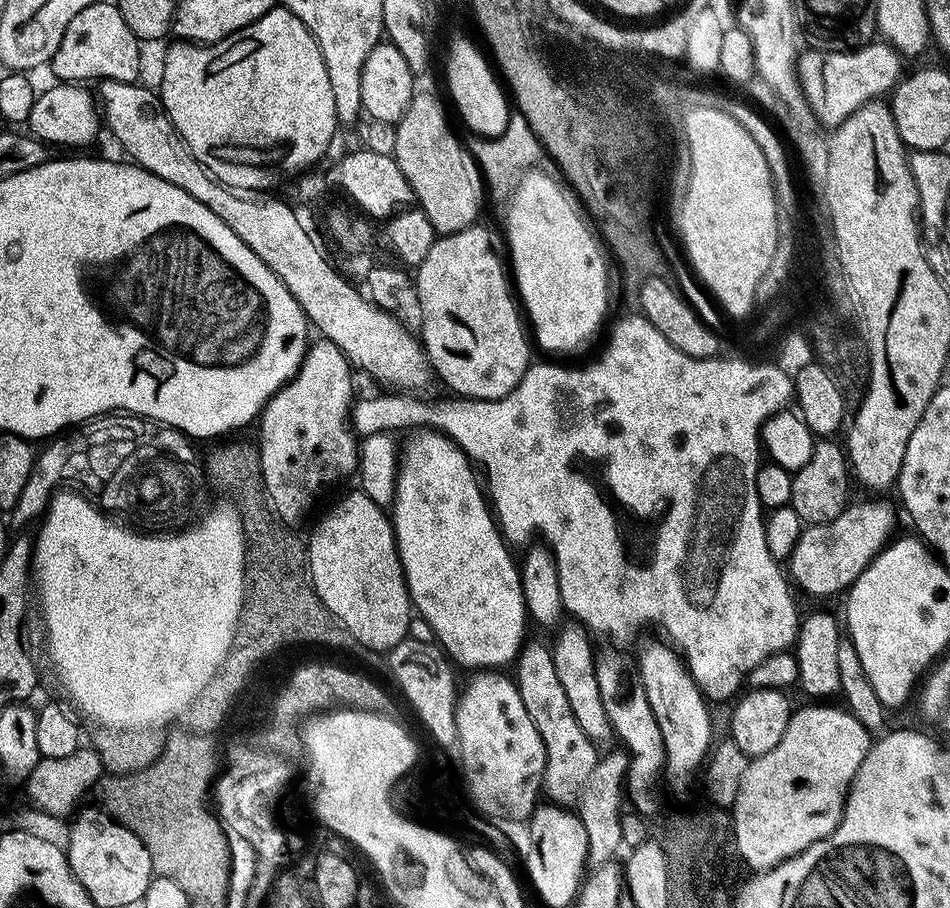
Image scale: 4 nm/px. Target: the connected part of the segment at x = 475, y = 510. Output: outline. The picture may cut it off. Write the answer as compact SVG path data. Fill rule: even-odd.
M424 430L420 434L405 452L403 449L396 473L395 499L390 505L396 551L400 553L413 609L430 624L439 647L457 665L465 664L468 668L511 665L522 651L526 640L524 620L529 619L520 585L520 568L508 553L509 545L486 503L485 493L482 488L480 493L472 477L473 465L463 449L438 431Z

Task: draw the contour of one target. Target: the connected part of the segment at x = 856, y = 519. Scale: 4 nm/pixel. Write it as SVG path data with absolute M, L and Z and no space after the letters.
M876 500L873 504L849 503L838 518L825 524L807 525L801 531L792 555L786 561L787 571L791 579L796 579L812 596L843 593L852 587L881 548L893 539L892 527L895 524L896 512L888 500Z

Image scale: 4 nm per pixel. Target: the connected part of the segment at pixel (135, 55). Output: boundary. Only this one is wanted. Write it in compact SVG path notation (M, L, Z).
M93 2L78 11L71 19L62 37L61 46L54 54L50 70L60 82L88 82L84 80L117 80L127 84L140 79L139 44L141 40L126 26L126 18L117 10L115 3Z

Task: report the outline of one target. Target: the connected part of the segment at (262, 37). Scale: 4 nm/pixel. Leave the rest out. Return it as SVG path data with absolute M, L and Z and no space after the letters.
M273 6L269 12L262 14L250 26L238 30L234 34L227 36L225 40L217 40L215 44L201 44L199 42L176 42L176 45L169 47L165 54L165 74L158 87L160 104L164 108L165 114L170 118L170 122L178 130L178 134L186 142L186 146L202 162L202 166L208 169L211 176L215 176L221 184L226 184L230 188L237 190L256 190L261 184L261 189L268 190L272 180L268 177L268 172L260 168L260 148L288 148L284 152L284 168L288 172L303 173L311 166L315 160L320 160L324 156L324 151L332 144L332 135L338 131L336 123L336 111L334 110L334 94L330 91L330 76L326 74L326 62L322 62L322 50L318 50L318 42L290 10L279 6Z

